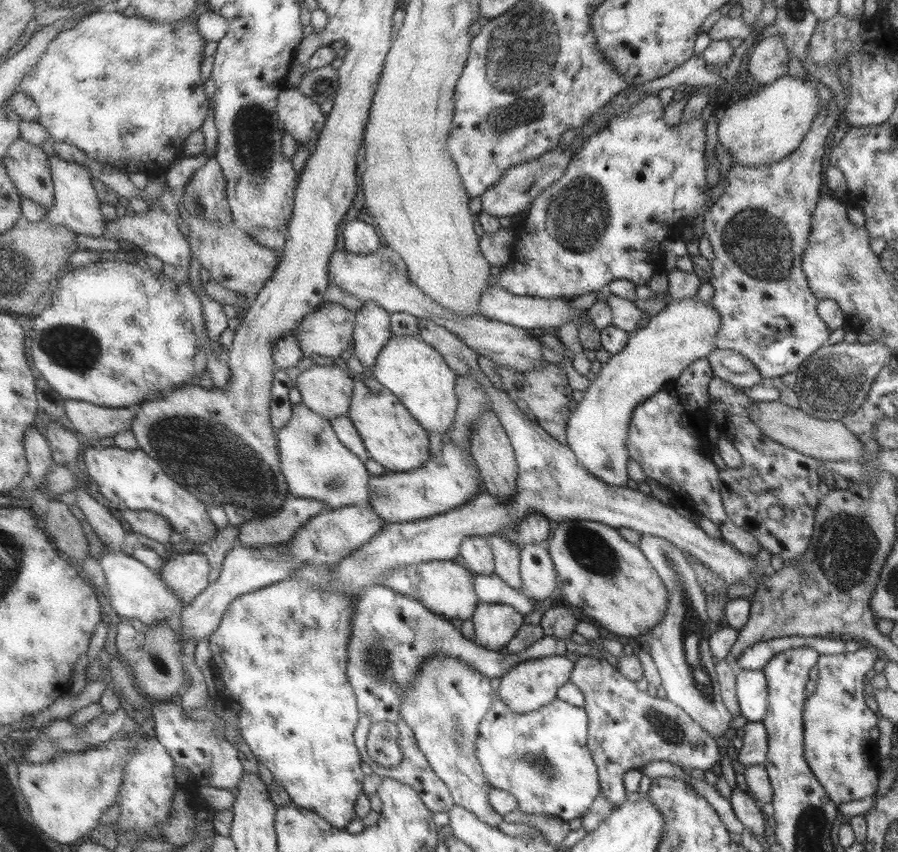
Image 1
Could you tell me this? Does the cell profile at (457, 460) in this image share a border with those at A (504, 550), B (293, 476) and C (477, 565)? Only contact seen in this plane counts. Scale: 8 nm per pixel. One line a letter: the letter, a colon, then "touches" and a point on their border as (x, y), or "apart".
A: apart
B: touches (367, 489)
C: apart

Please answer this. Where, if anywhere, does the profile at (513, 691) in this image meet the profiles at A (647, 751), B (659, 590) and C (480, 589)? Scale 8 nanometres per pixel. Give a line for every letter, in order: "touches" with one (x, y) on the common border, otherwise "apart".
A: touches (571, 670)
B: apart
C: apart

